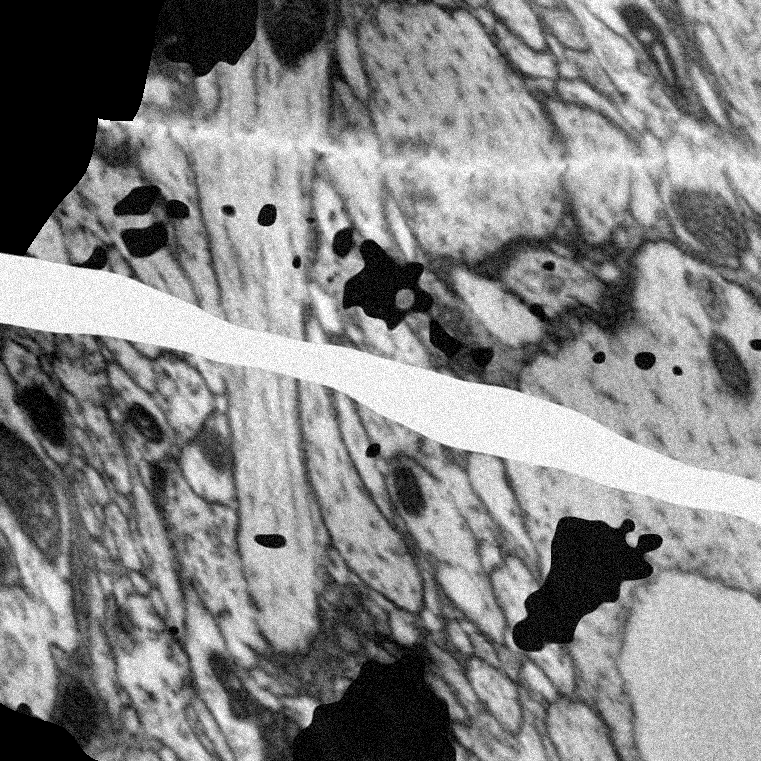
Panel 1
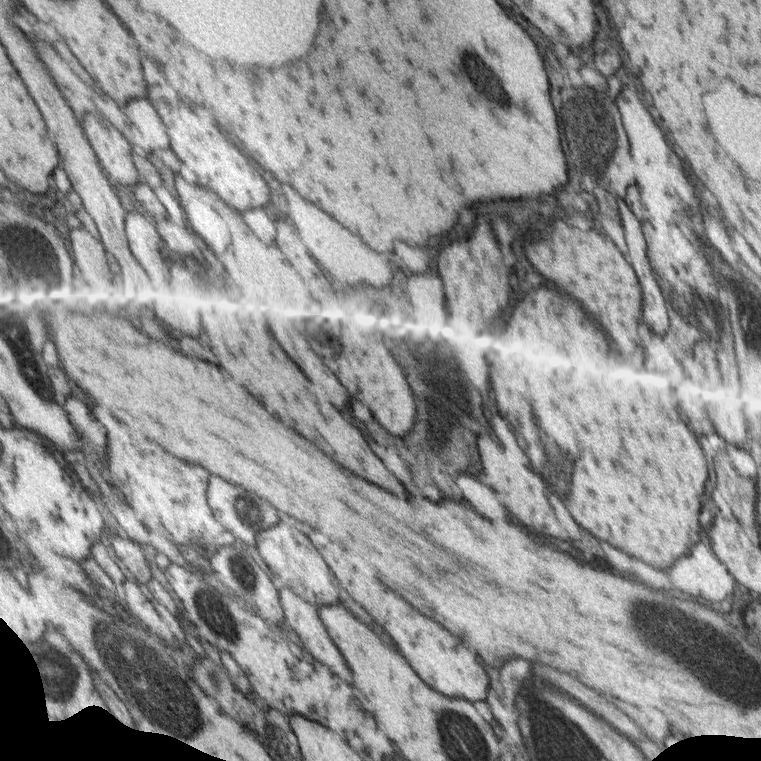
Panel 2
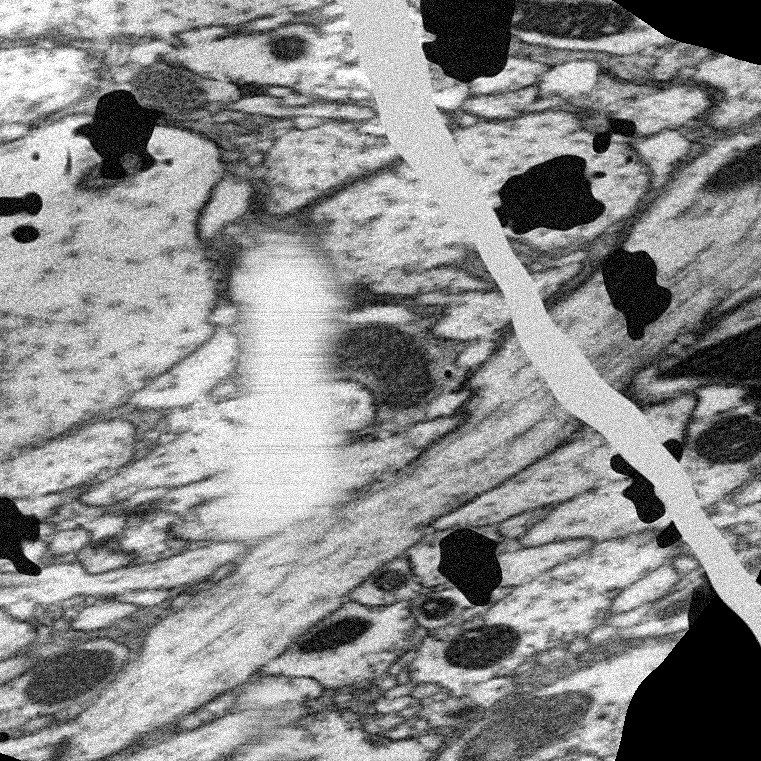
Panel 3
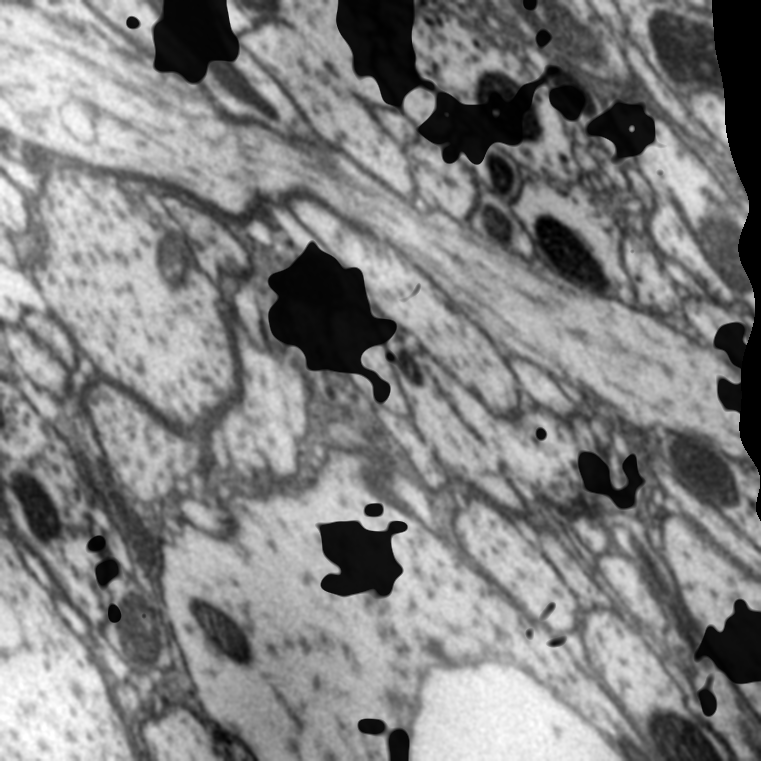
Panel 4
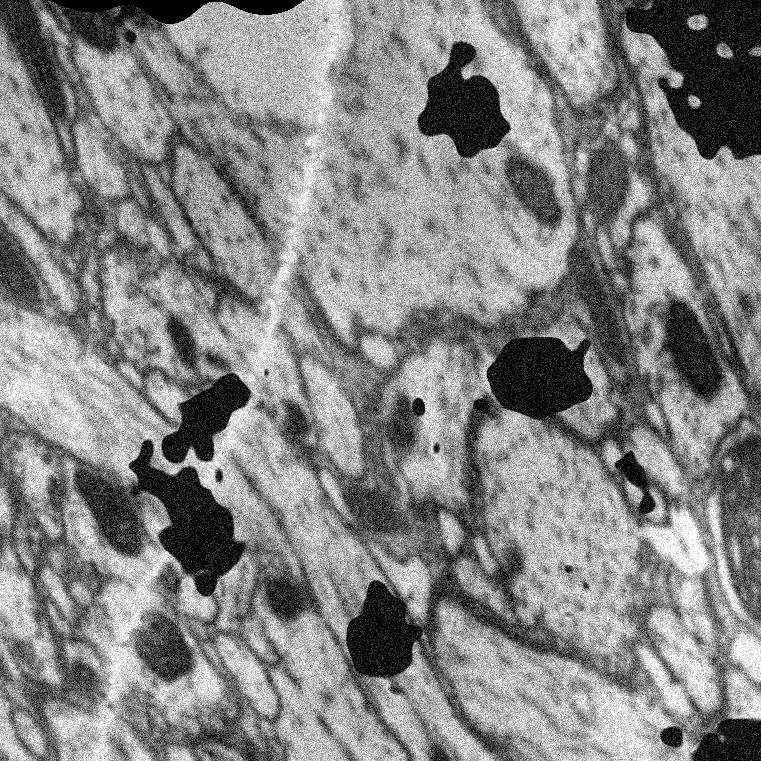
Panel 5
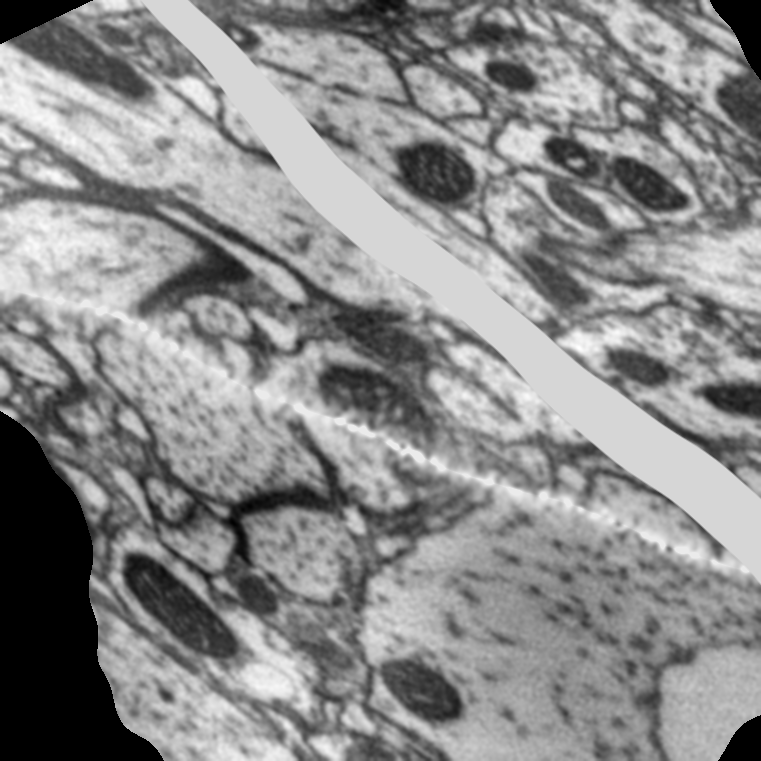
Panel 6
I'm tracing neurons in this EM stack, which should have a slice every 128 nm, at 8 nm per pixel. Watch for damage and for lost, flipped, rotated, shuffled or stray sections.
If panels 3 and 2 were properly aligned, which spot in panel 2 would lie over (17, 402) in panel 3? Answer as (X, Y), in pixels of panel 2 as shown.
(240, 86)

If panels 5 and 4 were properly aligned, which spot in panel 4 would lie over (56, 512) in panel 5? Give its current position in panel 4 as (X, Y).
(635, 251)

